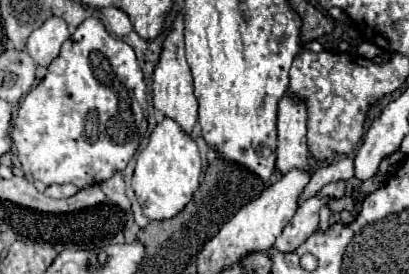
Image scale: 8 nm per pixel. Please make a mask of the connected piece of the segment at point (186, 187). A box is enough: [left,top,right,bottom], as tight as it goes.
[132,119,202,221]

